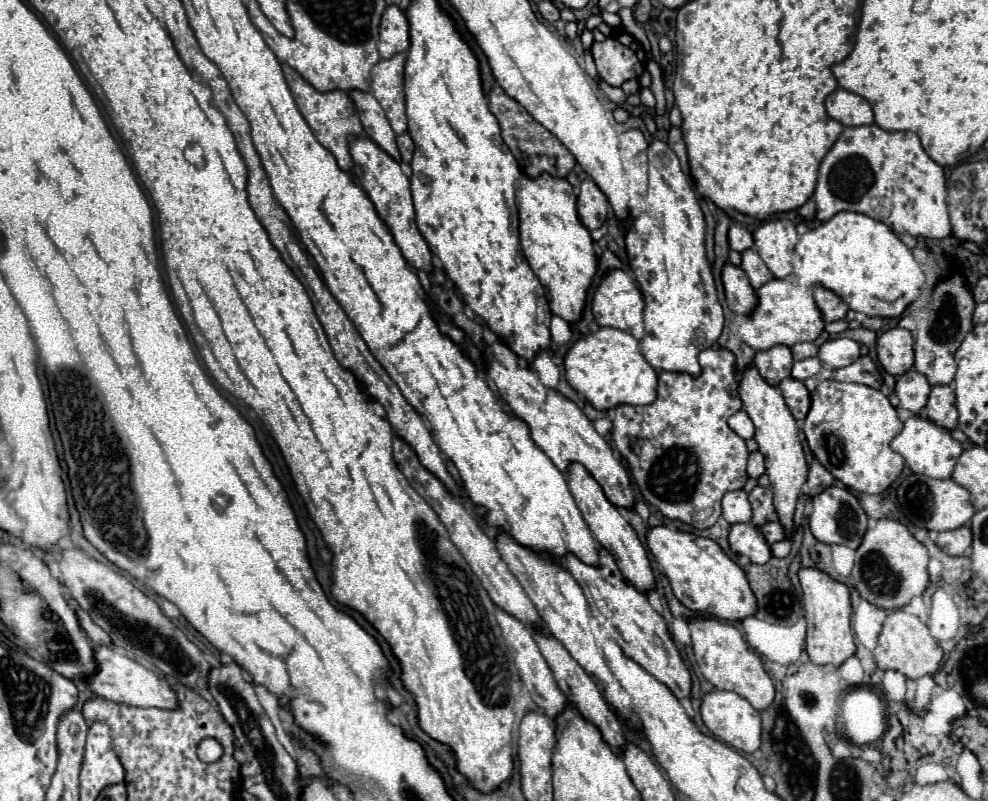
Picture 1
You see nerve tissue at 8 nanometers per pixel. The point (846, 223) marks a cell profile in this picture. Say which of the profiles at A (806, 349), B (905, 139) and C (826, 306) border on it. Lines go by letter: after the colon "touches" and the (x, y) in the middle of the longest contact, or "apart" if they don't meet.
A: apart
B: touches (865, 215)
C: touches (832, 291)

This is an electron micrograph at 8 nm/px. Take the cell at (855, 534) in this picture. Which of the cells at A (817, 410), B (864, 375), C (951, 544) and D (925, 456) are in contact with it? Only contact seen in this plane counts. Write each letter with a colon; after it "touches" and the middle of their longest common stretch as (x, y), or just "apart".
A: touches (848, 488)
B: apart
C: apart
D: apart

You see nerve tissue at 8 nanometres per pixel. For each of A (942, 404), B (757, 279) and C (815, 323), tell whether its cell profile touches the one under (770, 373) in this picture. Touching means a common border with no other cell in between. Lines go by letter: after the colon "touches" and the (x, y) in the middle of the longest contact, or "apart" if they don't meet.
A: apart
B: apart
C: touches (773, 346)

